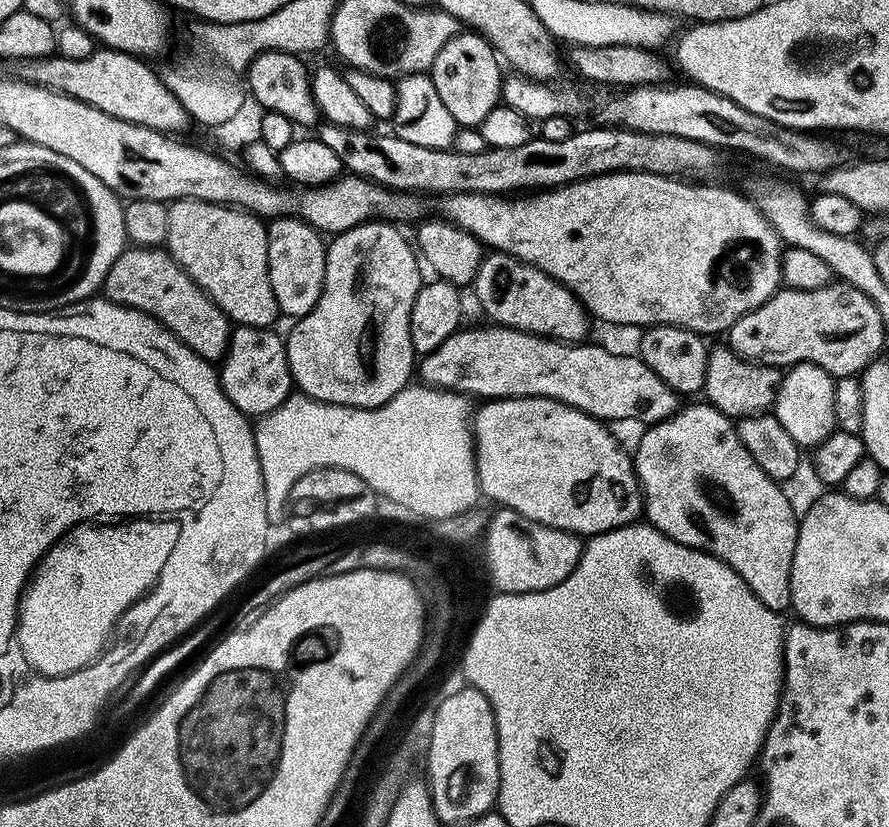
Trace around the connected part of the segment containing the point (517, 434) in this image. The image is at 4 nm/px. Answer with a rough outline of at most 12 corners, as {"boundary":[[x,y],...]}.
{"boundary":[[545,396],[471,421],[481,493],[591,538],[642,516],[634,460]]}

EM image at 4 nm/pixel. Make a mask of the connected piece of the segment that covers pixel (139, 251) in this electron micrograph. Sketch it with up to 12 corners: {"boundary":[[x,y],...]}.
{"boundary":[[125,247],[102,292],[220,362],[228,315],[163,247]]}

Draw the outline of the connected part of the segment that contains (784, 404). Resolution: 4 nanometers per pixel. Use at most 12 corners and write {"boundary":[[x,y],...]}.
{"boundary":[[794,364],[781,375],[774,415],[801,449],[836,428],[829,372]]}

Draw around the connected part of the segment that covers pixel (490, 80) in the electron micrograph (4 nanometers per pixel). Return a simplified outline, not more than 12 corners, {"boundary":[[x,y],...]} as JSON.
{"boundary":[[464,30],[430,75],[457,125],[478,126],[502,100],[502,60]]}

